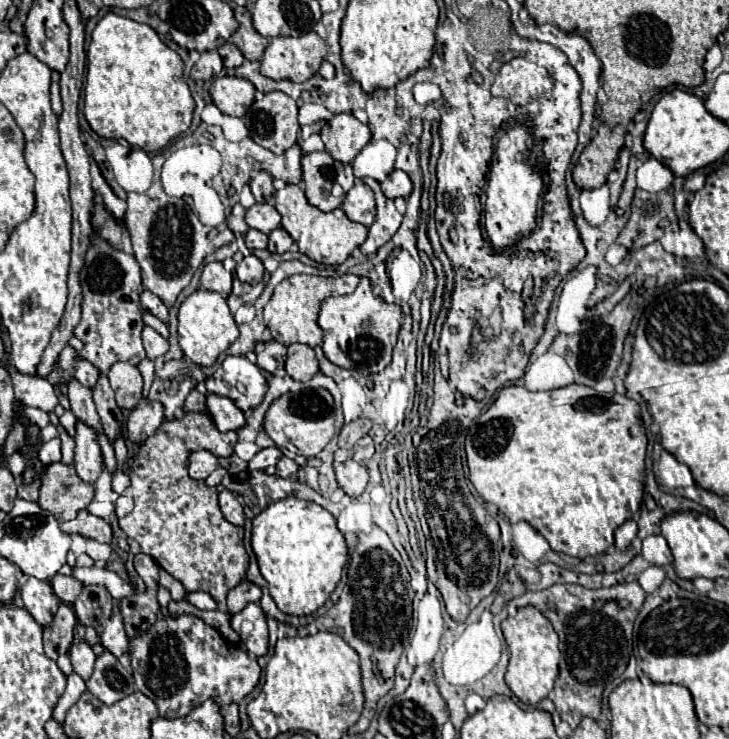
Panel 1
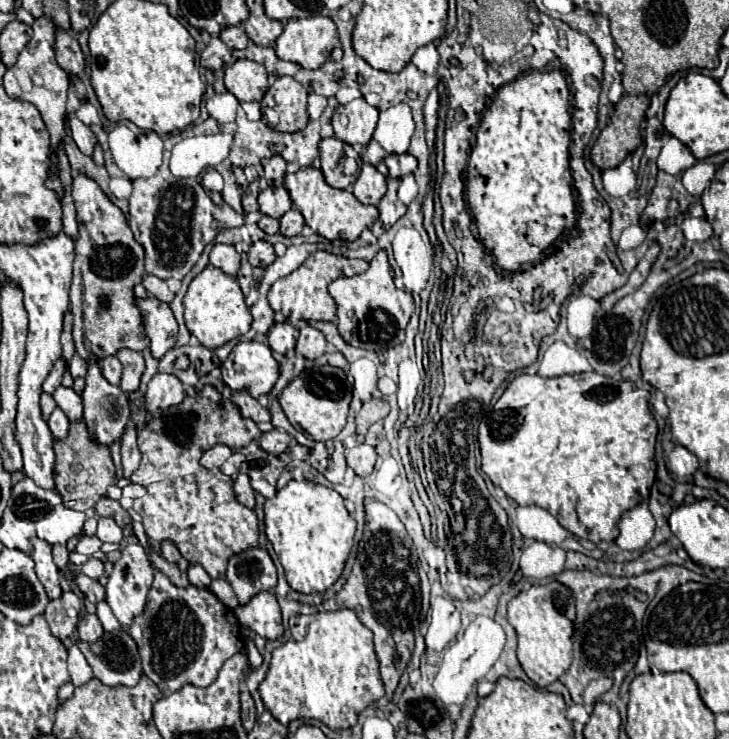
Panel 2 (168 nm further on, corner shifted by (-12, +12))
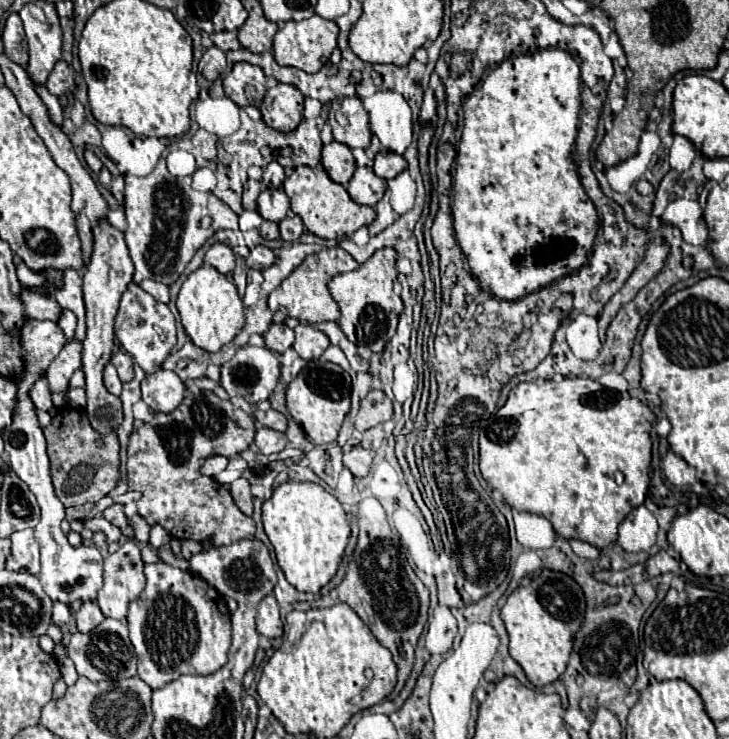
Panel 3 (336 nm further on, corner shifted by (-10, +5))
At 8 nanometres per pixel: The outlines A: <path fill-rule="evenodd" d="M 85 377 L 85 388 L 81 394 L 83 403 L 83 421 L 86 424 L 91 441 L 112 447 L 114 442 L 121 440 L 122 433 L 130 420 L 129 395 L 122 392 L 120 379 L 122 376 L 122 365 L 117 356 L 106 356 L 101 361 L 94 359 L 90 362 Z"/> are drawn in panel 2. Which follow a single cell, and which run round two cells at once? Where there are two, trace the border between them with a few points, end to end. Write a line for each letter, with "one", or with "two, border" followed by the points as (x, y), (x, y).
A: two, border (99, 361), (98, 364), (102, 375), (112, 384), (118, 386)

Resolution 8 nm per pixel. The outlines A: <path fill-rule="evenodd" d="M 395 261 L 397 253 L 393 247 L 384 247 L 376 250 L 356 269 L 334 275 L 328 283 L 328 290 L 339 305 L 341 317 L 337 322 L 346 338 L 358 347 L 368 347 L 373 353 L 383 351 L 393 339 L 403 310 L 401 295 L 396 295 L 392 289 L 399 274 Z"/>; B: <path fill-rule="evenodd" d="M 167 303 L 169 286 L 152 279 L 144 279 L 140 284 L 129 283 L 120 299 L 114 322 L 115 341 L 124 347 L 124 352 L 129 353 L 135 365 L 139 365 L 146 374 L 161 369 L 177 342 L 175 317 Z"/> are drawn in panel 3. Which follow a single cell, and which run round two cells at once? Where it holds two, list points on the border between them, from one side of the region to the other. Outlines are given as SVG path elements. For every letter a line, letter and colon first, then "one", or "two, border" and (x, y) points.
A: one
B: two, border (138, 286), (141, 286), (159, 302), (166, 304)

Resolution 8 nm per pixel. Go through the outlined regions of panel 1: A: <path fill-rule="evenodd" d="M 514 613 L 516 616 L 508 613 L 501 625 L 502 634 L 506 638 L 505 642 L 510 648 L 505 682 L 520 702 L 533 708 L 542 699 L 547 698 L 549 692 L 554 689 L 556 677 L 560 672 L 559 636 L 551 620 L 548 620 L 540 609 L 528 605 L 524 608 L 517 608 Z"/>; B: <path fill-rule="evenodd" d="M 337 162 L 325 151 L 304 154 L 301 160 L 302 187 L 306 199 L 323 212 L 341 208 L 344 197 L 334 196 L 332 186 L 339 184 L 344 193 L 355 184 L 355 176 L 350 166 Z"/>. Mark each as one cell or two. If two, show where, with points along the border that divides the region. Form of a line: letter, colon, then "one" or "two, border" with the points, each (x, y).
A: one
B: one

